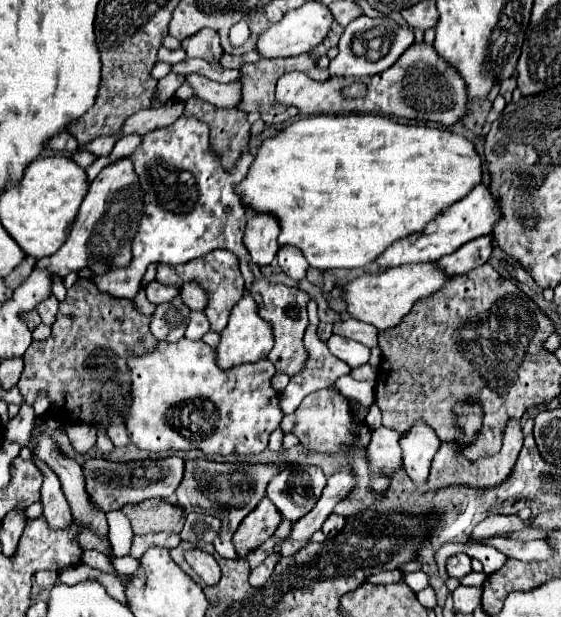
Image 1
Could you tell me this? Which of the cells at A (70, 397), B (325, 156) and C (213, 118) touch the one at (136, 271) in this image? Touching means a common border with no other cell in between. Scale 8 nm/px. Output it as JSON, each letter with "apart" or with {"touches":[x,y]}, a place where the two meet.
{"A":{"touches":[109,293]},"B":{"touches":[240,182]},"C":{"touches":[210,146]}}

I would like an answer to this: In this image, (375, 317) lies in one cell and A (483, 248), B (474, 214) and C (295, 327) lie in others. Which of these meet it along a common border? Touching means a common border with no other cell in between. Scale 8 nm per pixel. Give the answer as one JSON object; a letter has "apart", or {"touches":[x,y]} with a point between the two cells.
{"A":{"touches":[444,268]},"B":{"touches":[413,262]},"C":"apart"}

